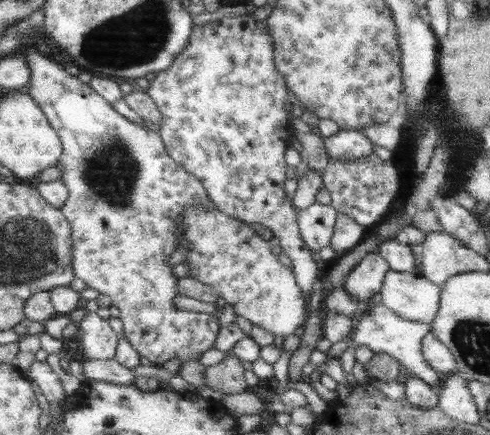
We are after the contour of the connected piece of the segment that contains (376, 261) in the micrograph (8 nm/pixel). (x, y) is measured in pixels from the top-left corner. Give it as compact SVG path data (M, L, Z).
M376 249L370 251L350 271L344 283L345 290L355 296L357 302L368 300L382 288L388 269L386 259L378 255Z

